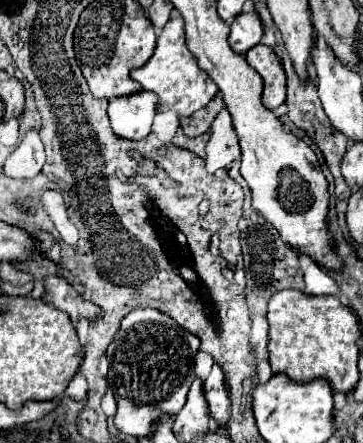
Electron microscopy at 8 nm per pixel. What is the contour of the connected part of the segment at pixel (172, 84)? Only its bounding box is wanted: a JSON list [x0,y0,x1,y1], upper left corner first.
[131,18,217,116]

